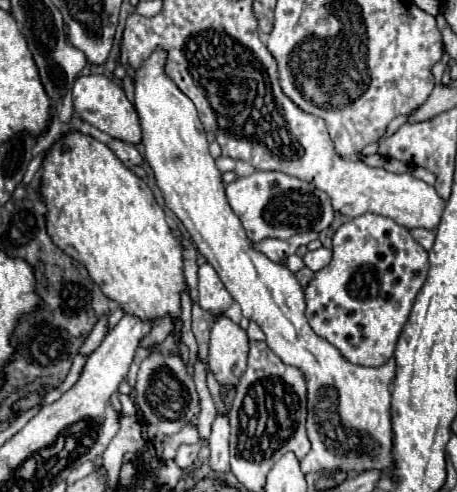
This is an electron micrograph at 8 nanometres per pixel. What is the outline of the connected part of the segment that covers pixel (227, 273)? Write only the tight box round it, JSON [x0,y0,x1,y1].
[135,50,395,476]

